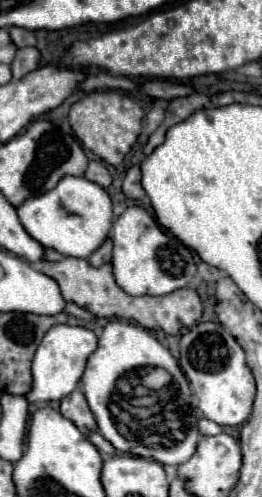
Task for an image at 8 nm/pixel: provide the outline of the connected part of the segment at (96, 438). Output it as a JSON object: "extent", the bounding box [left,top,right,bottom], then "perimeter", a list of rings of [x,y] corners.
{"extent":[88,433,116,455],"perimeter":[[[88,433],[88,437],[90,437],[90,441],[98,447],[98,451],[100,453],[108,453],[108,455],[116,455],[116,449],[112,447],[112,443],[110,441],[106,441],[100,433]]]}

